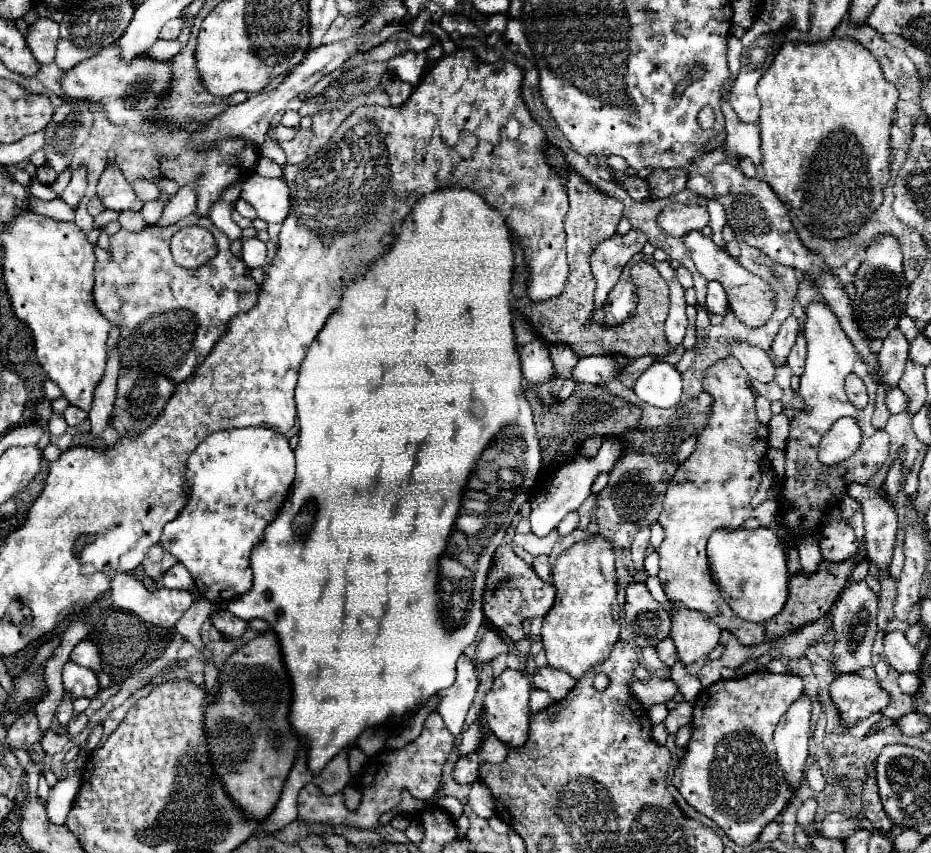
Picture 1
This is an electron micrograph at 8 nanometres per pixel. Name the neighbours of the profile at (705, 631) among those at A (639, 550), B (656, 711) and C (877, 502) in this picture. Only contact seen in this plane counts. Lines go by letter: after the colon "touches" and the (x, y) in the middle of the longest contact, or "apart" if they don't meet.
A: apart
B: apart
C: apart

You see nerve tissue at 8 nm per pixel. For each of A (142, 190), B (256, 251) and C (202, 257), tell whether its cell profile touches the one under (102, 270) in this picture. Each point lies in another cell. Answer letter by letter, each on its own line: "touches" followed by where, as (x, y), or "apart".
A: apart
B: touches (245, 263)
C: touches (193, 267)

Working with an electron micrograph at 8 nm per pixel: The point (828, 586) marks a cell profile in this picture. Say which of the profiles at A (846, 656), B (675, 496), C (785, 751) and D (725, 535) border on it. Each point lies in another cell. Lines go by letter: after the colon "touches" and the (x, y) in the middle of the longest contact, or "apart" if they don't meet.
A: touches (839, 595)
B: touches (763, 633)
C: apart
D: touches (783, 605)

